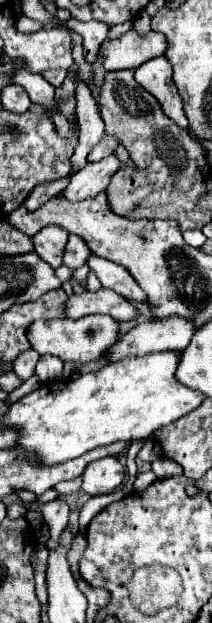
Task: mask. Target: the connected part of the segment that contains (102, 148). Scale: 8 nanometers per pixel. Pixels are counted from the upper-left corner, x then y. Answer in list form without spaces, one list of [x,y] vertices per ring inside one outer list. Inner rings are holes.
[[[105,133],[105,137],[93,147],[93,151],[89,153],[89,163],[95,163],[95,161],[99,161],[99,159],[103,159],[103,157],[107,157],[107,155],[111,155],[113,153],[113,149],[119,145],[119,139],[117,137],[113,137],[113,135],[107,135]]]

